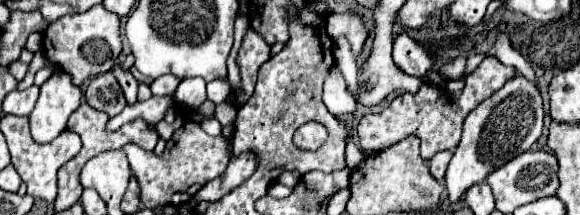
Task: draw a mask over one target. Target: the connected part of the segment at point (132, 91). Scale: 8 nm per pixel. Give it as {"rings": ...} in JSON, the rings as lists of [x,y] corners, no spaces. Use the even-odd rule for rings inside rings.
{"rings":[[[114,68],[112,74],[116,76],[118,84],[122,86],[122,92],[124,92],[124,96],[126,96],[126,102],[128,102],[128,104],[136,104],[136,100],[138,100],[138,98],[136,98],[136,94],[138,94],[138,82],[136,82],[136,78],[130,74],[130,70]]]}

